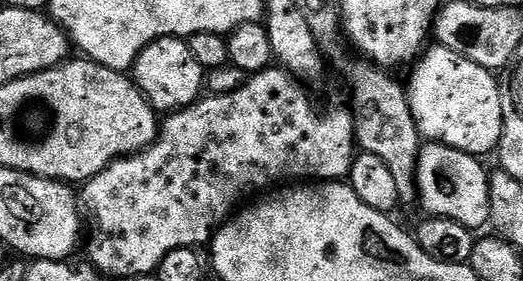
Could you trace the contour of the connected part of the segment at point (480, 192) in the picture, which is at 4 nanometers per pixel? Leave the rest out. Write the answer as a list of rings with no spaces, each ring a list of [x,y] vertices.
[[[441,142],[423,145],[418,157],[418,196],[427,215],[464,224],[475,232],[490,220],[490,179],[488,170],[473,154],[465,154]]]

